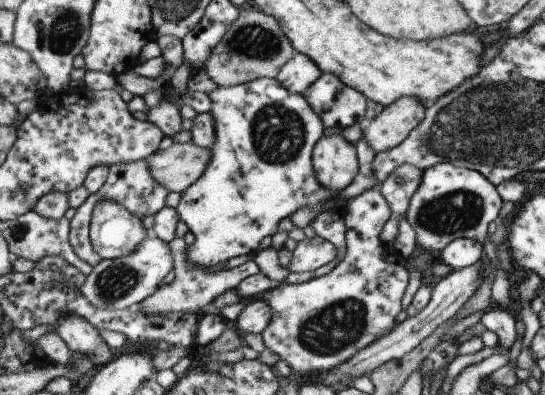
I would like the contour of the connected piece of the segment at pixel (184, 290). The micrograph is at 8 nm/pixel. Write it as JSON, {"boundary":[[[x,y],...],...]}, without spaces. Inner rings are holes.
{"boundary":[[[176,237],[169,245],[174,257],[176,277],[172,283],[158,288],[154,294],[139,302],[139,308],[147,315],[164,315],[165,313],[179,313],[182,311],[200,314],[202,308],[208,306],[210,302],[213,303],[216,297],[226,291],[238,288],[243,280],[261,272],[254,256],[239,267],[212,272],[212,270],[207,270],[207,268],[189,261],[189,246],[183,237]]]}

